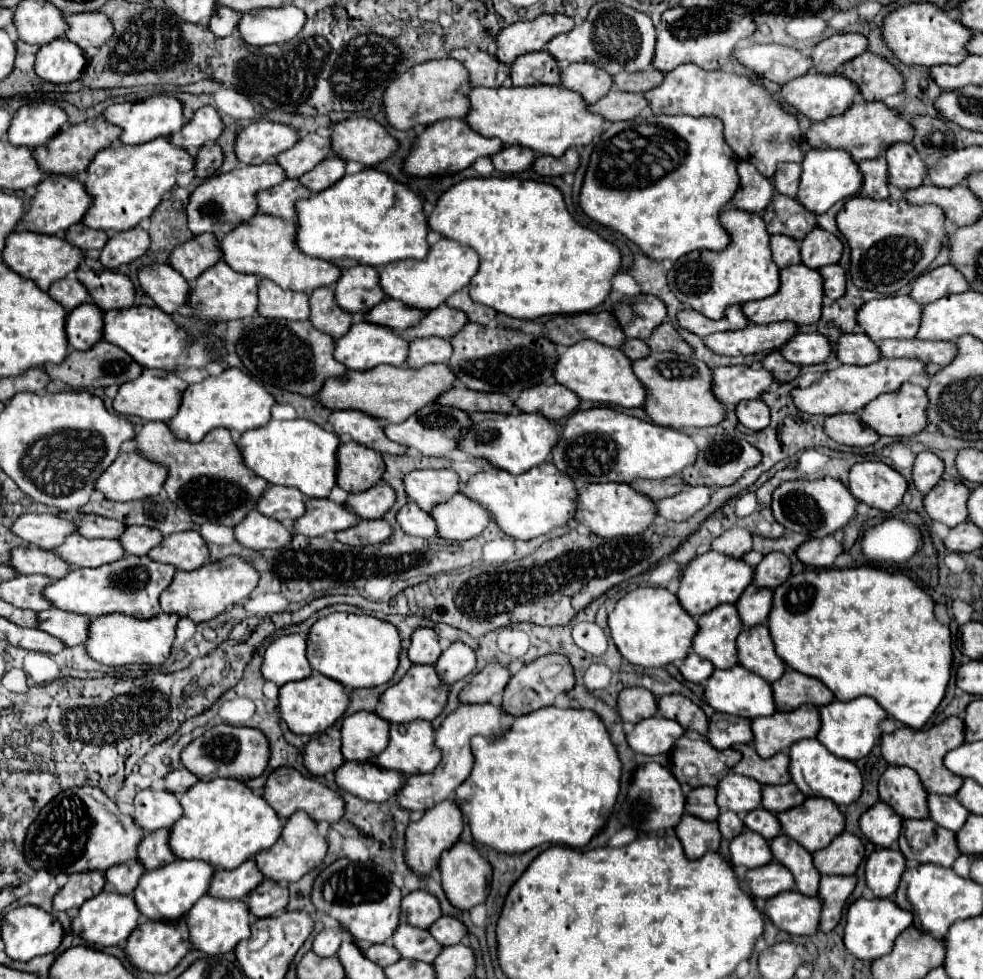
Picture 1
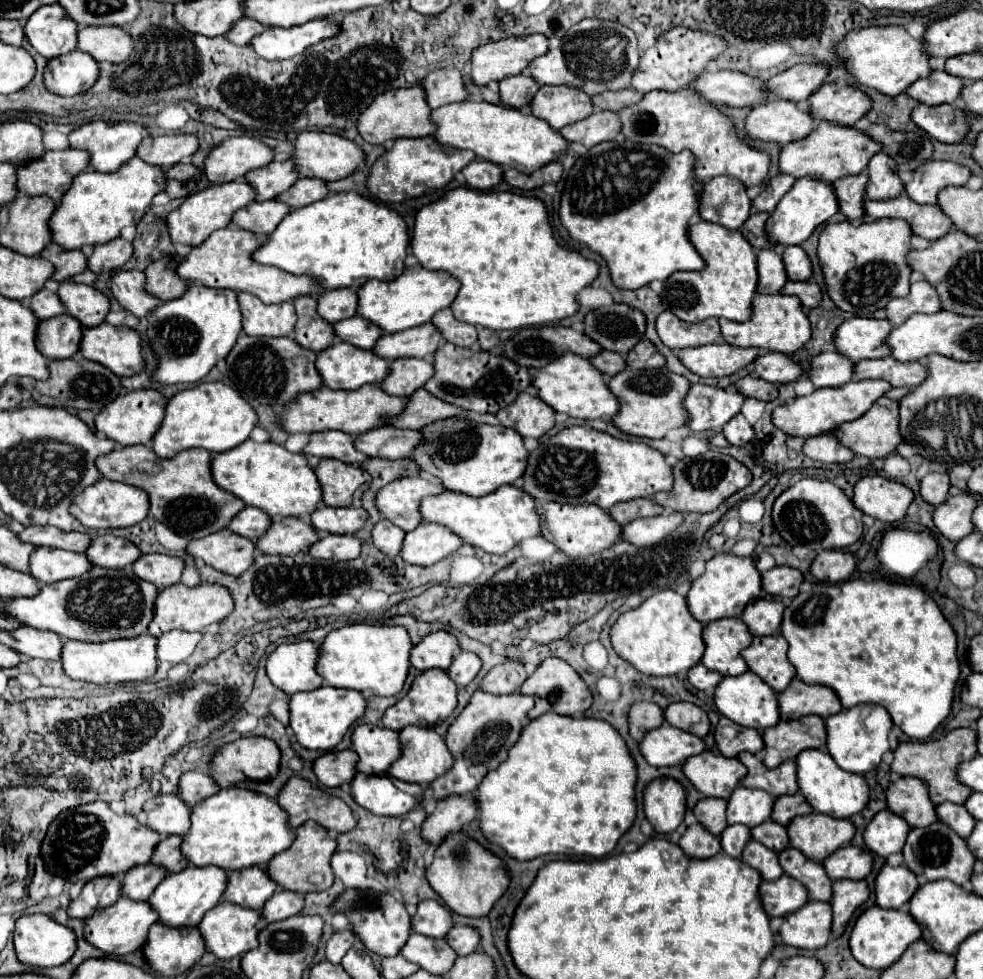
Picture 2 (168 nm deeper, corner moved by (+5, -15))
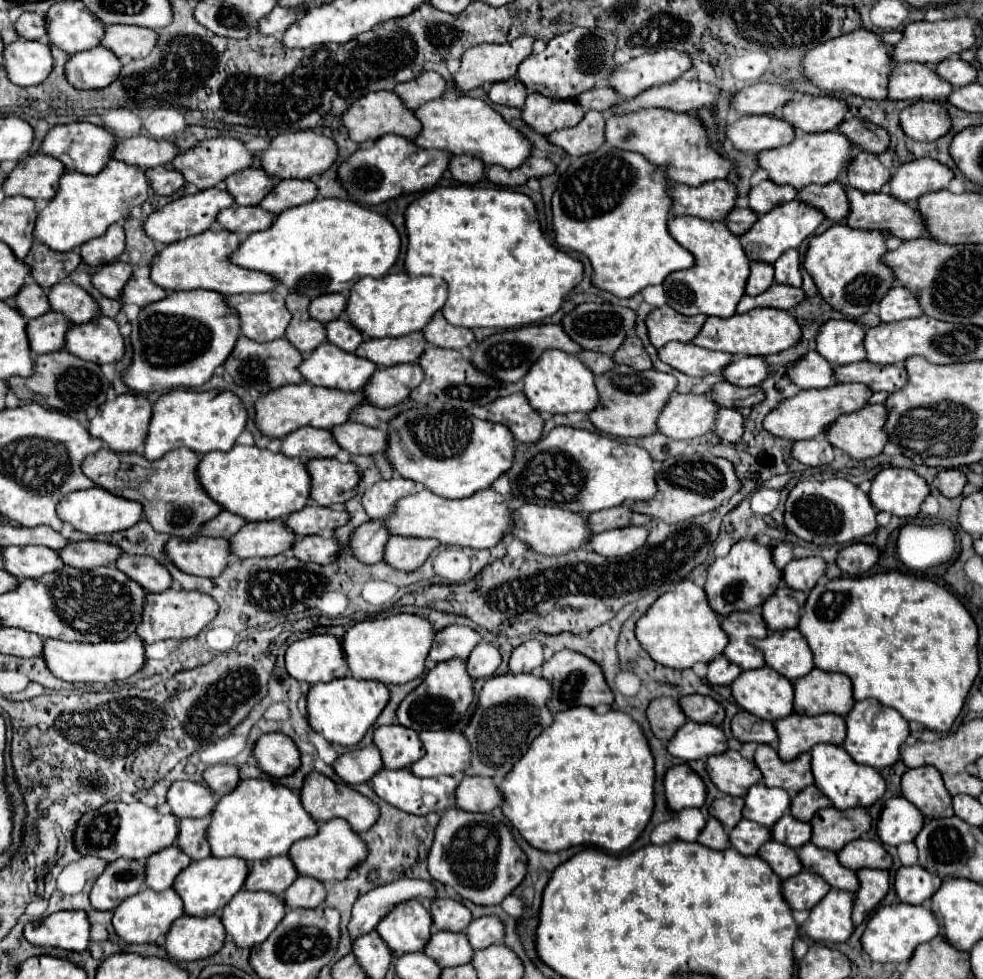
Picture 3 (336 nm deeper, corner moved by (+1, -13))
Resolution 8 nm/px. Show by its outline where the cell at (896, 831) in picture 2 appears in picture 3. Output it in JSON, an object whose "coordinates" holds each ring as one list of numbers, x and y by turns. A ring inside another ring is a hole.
{"coordinates":[[891,798,885,802,877,822,877,834,883,844,899,846,913,842,917,830,923,826,923,814,905,798]]}

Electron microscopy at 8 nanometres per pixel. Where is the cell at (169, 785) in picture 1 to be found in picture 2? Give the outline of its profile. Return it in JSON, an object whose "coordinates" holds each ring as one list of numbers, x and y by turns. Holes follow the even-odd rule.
{"coordinates":[[193,770,193,772,185,772,181,776,181,782,179,782,179,788,181,788,181,798,189,804,189,806,195,806,199,804,201,800,217,794,221,788,219,784,205,772,199,772,199,770]]}

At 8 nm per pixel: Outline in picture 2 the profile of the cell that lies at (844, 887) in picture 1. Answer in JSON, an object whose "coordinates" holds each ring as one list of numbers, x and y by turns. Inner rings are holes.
{"coordinates":[[837,880,833,882,833,938,839,938,853,912,869,898,869,886,865,880]]}

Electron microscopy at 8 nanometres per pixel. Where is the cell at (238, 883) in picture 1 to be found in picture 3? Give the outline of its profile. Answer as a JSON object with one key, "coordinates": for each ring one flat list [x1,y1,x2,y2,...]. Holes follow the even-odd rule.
{"coordinates":[[269,858,269,862,251,862,249,874,243,884,245,890,263,890,269,894,285,894,285,888,293,884,297,878,297,870,293,868,293,862,285,858]]}

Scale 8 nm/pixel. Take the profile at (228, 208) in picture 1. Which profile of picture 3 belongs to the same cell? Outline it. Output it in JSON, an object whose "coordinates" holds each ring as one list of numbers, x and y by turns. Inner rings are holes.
{"coordinates":[[207,188,207,190,201,190,201,192,195,192,195,194,189,194,189,196,181,196,173,202,169,202,167,206,163,206,161,210,155,210,147,222,145,222,145,232,149,238,153,238,155,242,159,244,173,244,173,242,179,242,179,240,185,240,189,236,195,236,195,234,201,234,205,230,209,230,215,220,217,220,217,214,223,210,223,208,229,208,233,206,233,196,225,190,225,188]]}

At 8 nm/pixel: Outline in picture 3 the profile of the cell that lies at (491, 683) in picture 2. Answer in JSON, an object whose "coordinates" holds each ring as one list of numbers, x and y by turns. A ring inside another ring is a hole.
{"coordinates":[[525,640,517,646,509,658,511,674,533,674,539,672,543,664,543,646,537,640]]}

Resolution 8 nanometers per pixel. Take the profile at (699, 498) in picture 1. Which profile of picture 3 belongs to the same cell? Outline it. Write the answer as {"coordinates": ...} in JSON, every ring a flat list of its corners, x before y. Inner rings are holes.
{"coordinates":[[629,526,629,528,617,528,607,530,601,534,595,534,591,538,591,544,595,552,605,556,623,556,629,554,645,544,649,536,649,528,645,526]]}

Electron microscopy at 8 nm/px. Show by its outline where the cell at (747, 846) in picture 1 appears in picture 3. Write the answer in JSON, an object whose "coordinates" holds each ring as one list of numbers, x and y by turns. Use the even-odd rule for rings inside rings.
{"coordinates":[[765,842,761,848,759,848,759,856,773,868,773,872,785,880,785,878,791,878,795,876,797,872,801,872,801,862,797,858,797,852,789,846,783,846,779,842]]}

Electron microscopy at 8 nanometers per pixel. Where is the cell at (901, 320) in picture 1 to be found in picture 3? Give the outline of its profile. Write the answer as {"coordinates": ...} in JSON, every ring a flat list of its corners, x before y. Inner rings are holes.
{"coordinates":[[829,320,819,328,817,352,827,358,833,366,867,360,863,344,865,332,867,326,863,322]]}

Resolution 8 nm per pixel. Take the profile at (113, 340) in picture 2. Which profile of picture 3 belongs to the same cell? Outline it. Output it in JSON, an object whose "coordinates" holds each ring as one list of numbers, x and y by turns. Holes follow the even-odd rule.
{"coordinates":[[99,316,95,322,73,324,67,334,65,348,95,364,115,364,125,356,125,338,113,318]]}

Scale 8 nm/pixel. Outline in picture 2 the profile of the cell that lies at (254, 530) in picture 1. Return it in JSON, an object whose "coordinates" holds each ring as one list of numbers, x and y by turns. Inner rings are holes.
{"coordinates":[[227,530,191,540,185,550,195,560,199,558,215,570,231,576,241,576,255,558,255,542]]}

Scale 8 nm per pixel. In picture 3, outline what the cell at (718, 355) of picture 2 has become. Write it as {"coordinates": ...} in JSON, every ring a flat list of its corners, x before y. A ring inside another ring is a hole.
{"coordinates":[[669,342,659,350,659,358,667,362,671,368,687,374,687,376,707,376,717,374,725,366,733,362,731,354,725,352,713,352,701,346,693,344,681,344,681,342]]}

